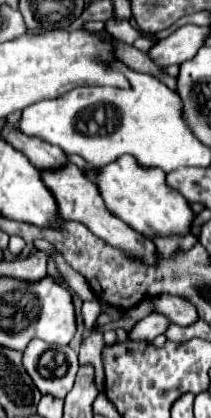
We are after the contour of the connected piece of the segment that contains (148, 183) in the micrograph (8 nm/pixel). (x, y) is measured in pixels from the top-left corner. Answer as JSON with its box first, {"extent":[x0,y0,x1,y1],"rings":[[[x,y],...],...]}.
{"extent":[96,155,194,235],"rings":[[[122,155],[116,161],[98,167],[96,185],[110,213],[120,217],[132,229],[142,235],[184,235],[190,233],[194,213],[188,201],[176,193],[168,183],[162,169],[138,169],[138,163],[130,155]]]}

